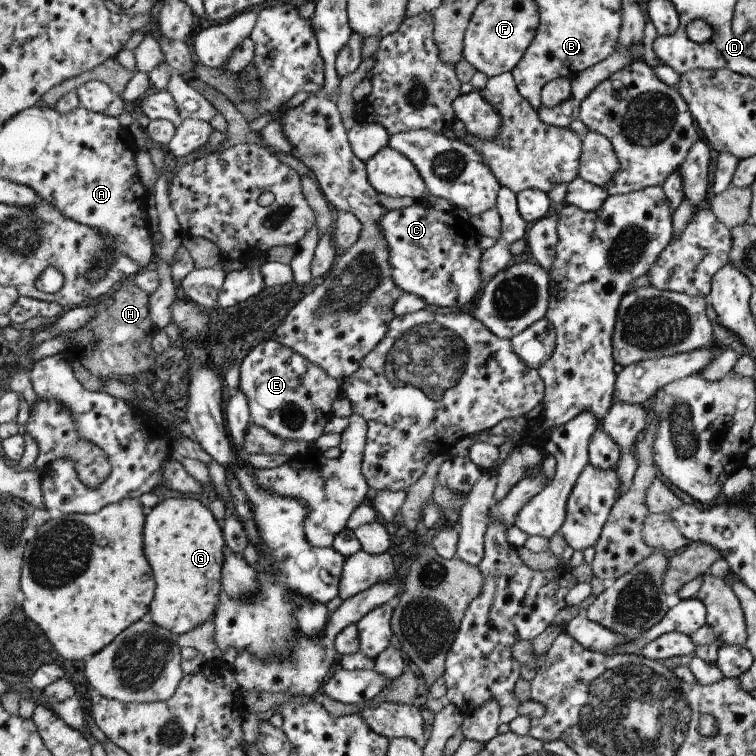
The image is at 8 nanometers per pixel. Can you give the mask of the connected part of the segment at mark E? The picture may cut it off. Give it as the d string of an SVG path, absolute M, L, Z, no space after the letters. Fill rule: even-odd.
M271 340L257 346L241 364L240 391L245 392L251 410L252 423L267 428L281 440L295 440L300 443L315 444L324 436L327 424L333 418L334 403L343 395L342 382L335 380L325 368L294 352L293 349Z

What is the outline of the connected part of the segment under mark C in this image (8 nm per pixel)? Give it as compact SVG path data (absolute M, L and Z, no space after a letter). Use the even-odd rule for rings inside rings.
M421 202L408 208L389 210L379 228L389 244L389 262L393 281L404 293L421 296L427 307L463 308L481 290L484 250L479 246L480 235L470 223L461 222L453 212L441 212Z

